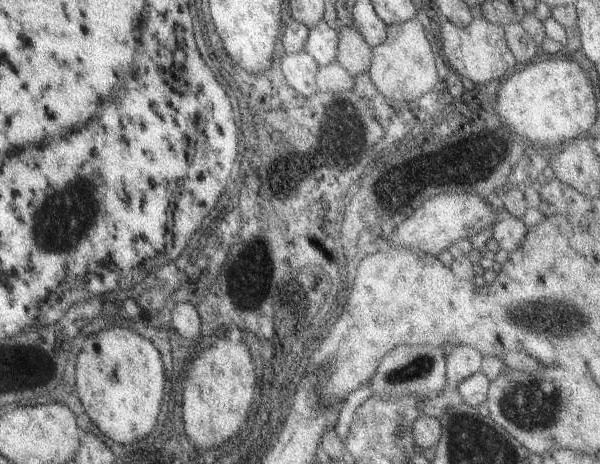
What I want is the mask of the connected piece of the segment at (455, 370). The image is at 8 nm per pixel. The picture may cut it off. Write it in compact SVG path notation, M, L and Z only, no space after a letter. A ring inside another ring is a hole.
M469 346L452 348L445 356L445 384L441 393L455 389L461 380L479 372L482 356Z

